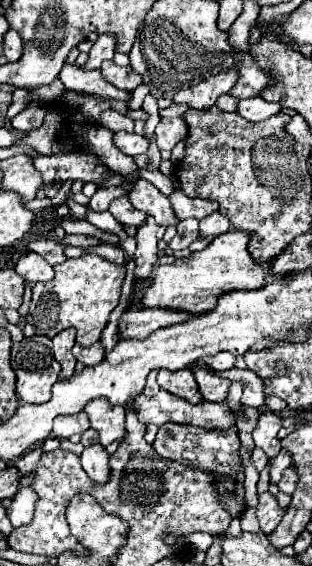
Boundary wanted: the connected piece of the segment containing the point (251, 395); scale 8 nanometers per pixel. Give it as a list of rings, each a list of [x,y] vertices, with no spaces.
[[[229,369],[223,373],[223,377],[231,379],[231,381],[241,381],[243,387],[243,397],[241,403],[243,405],[251,405],[251,407],[263,407],[265,405],[265,393],[263,393],[263,381],[257,375],[251,375],[251,369]]]

